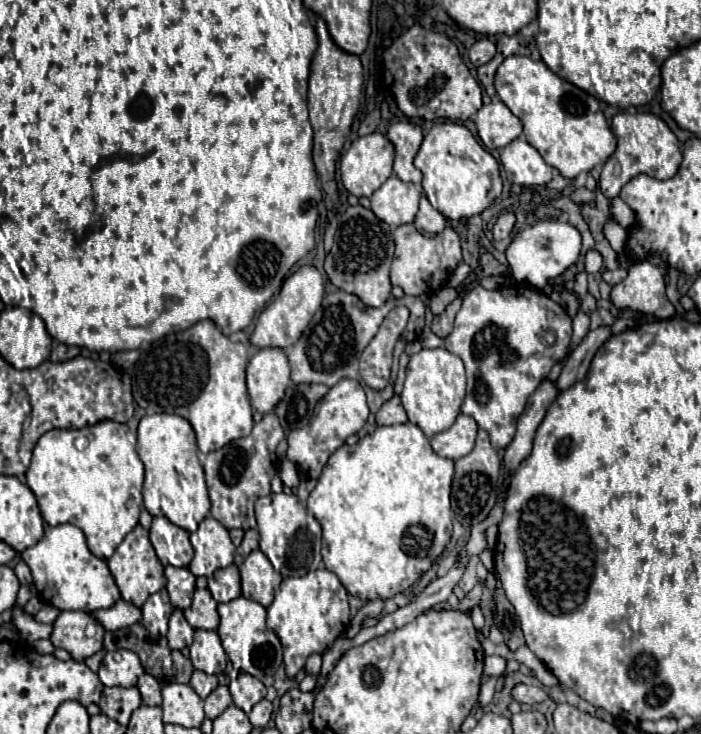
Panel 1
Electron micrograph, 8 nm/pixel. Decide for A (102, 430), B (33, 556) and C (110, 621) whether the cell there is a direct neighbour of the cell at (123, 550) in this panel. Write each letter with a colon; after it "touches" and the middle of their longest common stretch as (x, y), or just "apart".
A: touches (122, 540)
B: touches (113, 578)
C: touches (130, 602)

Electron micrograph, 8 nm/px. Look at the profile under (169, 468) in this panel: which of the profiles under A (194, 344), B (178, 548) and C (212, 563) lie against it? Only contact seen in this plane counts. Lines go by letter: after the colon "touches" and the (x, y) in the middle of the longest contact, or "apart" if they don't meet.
A: touches (183, 418)
B: touches (172, 522)
C: touches (199, 523)

